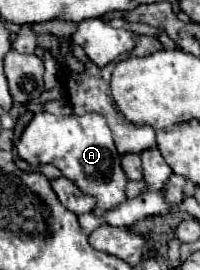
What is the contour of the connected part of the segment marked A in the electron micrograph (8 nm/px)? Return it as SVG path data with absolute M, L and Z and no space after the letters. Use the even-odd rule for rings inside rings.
M36 113L34 119L22 133L18 147L20 159L28 165L44 165L50 163L62 171L66 179L78 185L84 195L96 199L96 207L92 213L102 217L108 209L124 203L128 177L120 165L120 153L116 151L112 131L102 113L84 113L84 115L52 115L52 113Z

